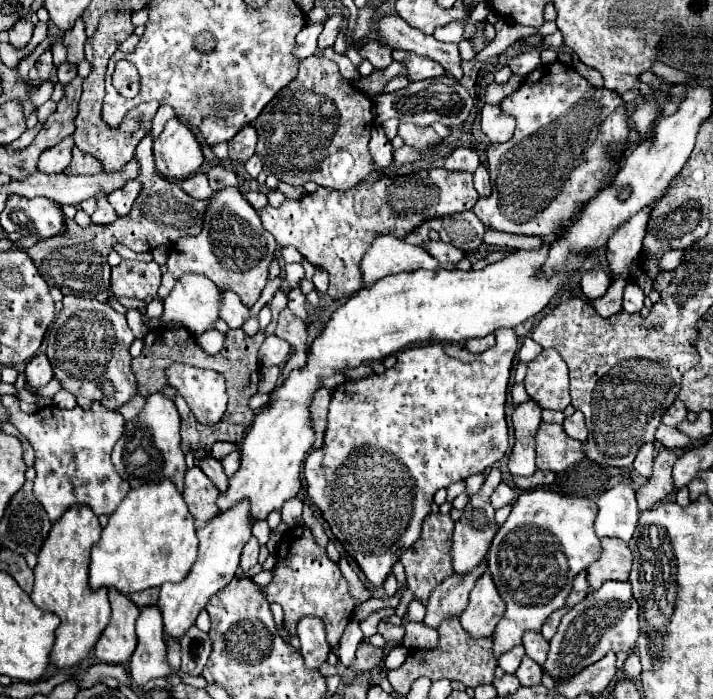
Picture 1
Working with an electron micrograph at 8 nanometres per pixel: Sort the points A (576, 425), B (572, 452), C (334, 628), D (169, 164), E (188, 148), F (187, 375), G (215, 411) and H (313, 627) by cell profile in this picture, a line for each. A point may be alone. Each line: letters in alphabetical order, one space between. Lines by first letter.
A
B
C
D E
F G
H

